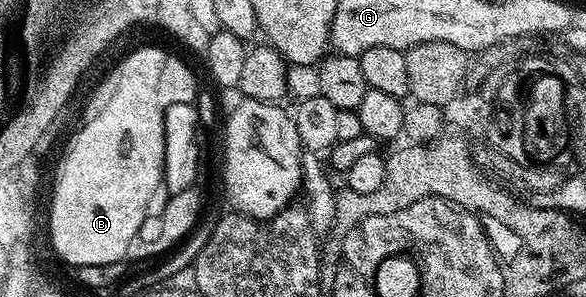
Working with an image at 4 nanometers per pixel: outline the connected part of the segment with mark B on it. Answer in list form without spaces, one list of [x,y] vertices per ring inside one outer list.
[[[155,45],[135,49],[112,67],[104,81],[102,78],[96,84],[91,117],[85,121],[67,165],[62,167],[59,197],[54,200],[54,242],[59,244],[59,253],[65,255],[64,266],[124,260],[131,253],[132,242],[140,236],[139,228],[146,223],[155,196],[164,188],[165,125],[159,125],[159,97],[155,97],[155,89],[159,89],[159,69],[163,69],[163,52]]]

